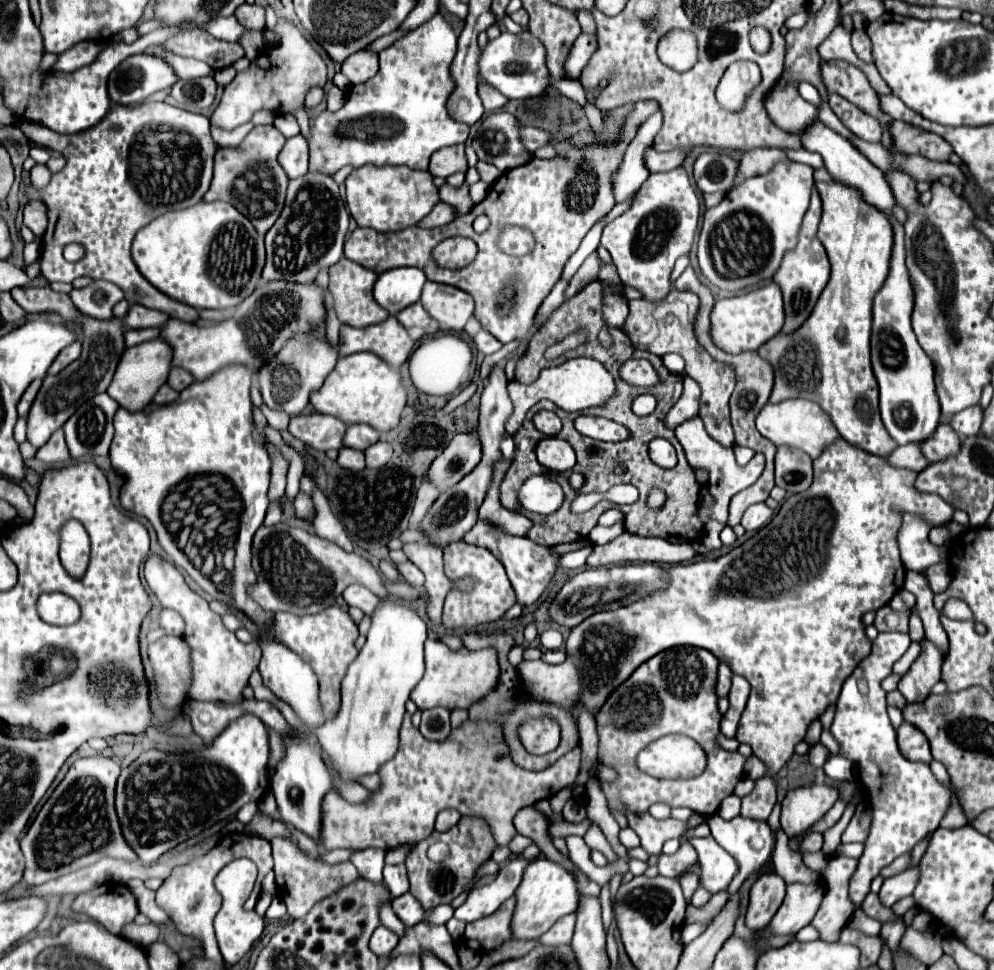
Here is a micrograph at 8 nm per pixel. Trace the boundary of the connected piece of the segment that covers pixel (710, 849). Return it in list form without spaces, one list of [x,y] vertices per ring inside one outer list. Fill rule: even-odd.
[[[712,836],[710,838],[690,838],[690,844],[698,852],[700,886],[706,888],[710,894],[726,890],[734,874],[738,872],[736,860],[728,852],[724,852],[724,848],[720,848],[716,840],[712,840]]]

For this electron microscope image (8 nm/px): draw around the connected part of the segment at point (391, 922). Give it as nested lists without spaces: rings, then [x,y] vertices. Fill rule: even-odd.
[[[386,904],[384,908],[382,908],[382,912],[380,912],[380,920],[382,920],[382,924],[388,928],[388,930],[396,930],[396,934],[402,938],[404,936],[404,924],[400,924],[400,920],[394,916],[394,912],[390,910],[390,906]]]

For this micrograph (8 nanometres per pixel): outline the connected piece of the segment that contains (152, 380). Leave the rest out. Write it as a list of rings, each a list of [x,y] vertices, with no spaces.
[[[160,338],[150,340],[150,342],[142,342],[140,346],[126,348],[120,362],[118,362],[114,380],[108,386],[110,398],[114,398],[122,408],[128,408],[132,412],[142,410],[152,400],[156,390],[166,382],[168,372],[172,368],[170,360],[172,360],[172,348]]]

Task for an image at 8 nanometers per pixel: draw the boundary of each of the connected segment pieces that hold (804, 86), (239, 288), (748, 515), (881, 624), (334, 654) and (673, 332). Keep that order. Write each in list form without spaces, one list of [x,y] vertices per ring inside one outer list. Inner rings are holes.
[[[801,82],[798,86],[799,94],[806,100],[806,102],[810,102],[810,104],[816,104],[818,108],[820,108],[820,104],[822,104],[822,98],[820,98],[820,94],[818,90],[808,82]]]
[[[200,202],[144,226],[132,242],[132,260],[150,284],[182,304],[198,310],[236,308],[260,282],[264,238],[232,204]]]
[[[764,502],[760,504],[752,504],[746,508],[744,516],[742,516],[742,526],[746,531],[758,531],[766,526],[768,522],[771,522],[774,516],[774,510],[768,508]]]
[[[883,606],[880,608],[880,612],[876,612],[874,626],[880,632],[900,631],[909,633],[909,616],[902,612],[896,612],[888,606]]]
[[[328,606],[326,610],[314,616],[296,616],[290,612],[276,612],[274,620],[274,636],[284,642],[290,650],[298,652],[318,674],[320,680],[320,702],[326,720],[334,718],[340,708],[340,682],[346,674],[348,658],[356,658],[358,650],[354,646],[358,638],[358,626],[352,622],[350,614],[340,606]]]
[[[676,288],[670,290],[670,294],[660,300],[660,302],[648,302],[644,298],[640,300],[630,300],[630,314],[624,322],[624,326],[620,328],[630,340],[632,346],[640,348],[640,350],[648,350],[656,356],[664,356],[668,352],[676,352],[684,358],[686,362],[686,374],[696,380],[702,388],[702,398],[700,398],[700,418],[706,426],[706,432],[720,442],[722,446],[734,446],[734,432],[730,426],[730,410],[728,410],[728,400],[730,394],[734,390],[736,378],[732,368],[728,368],[722,362],[716,362],[694,338],[692,332],[692,322],[696,318],[698,312],[698,296],[692,292],[678,292]],[[662,304],[662,316],[656,316],[658,306]]]

